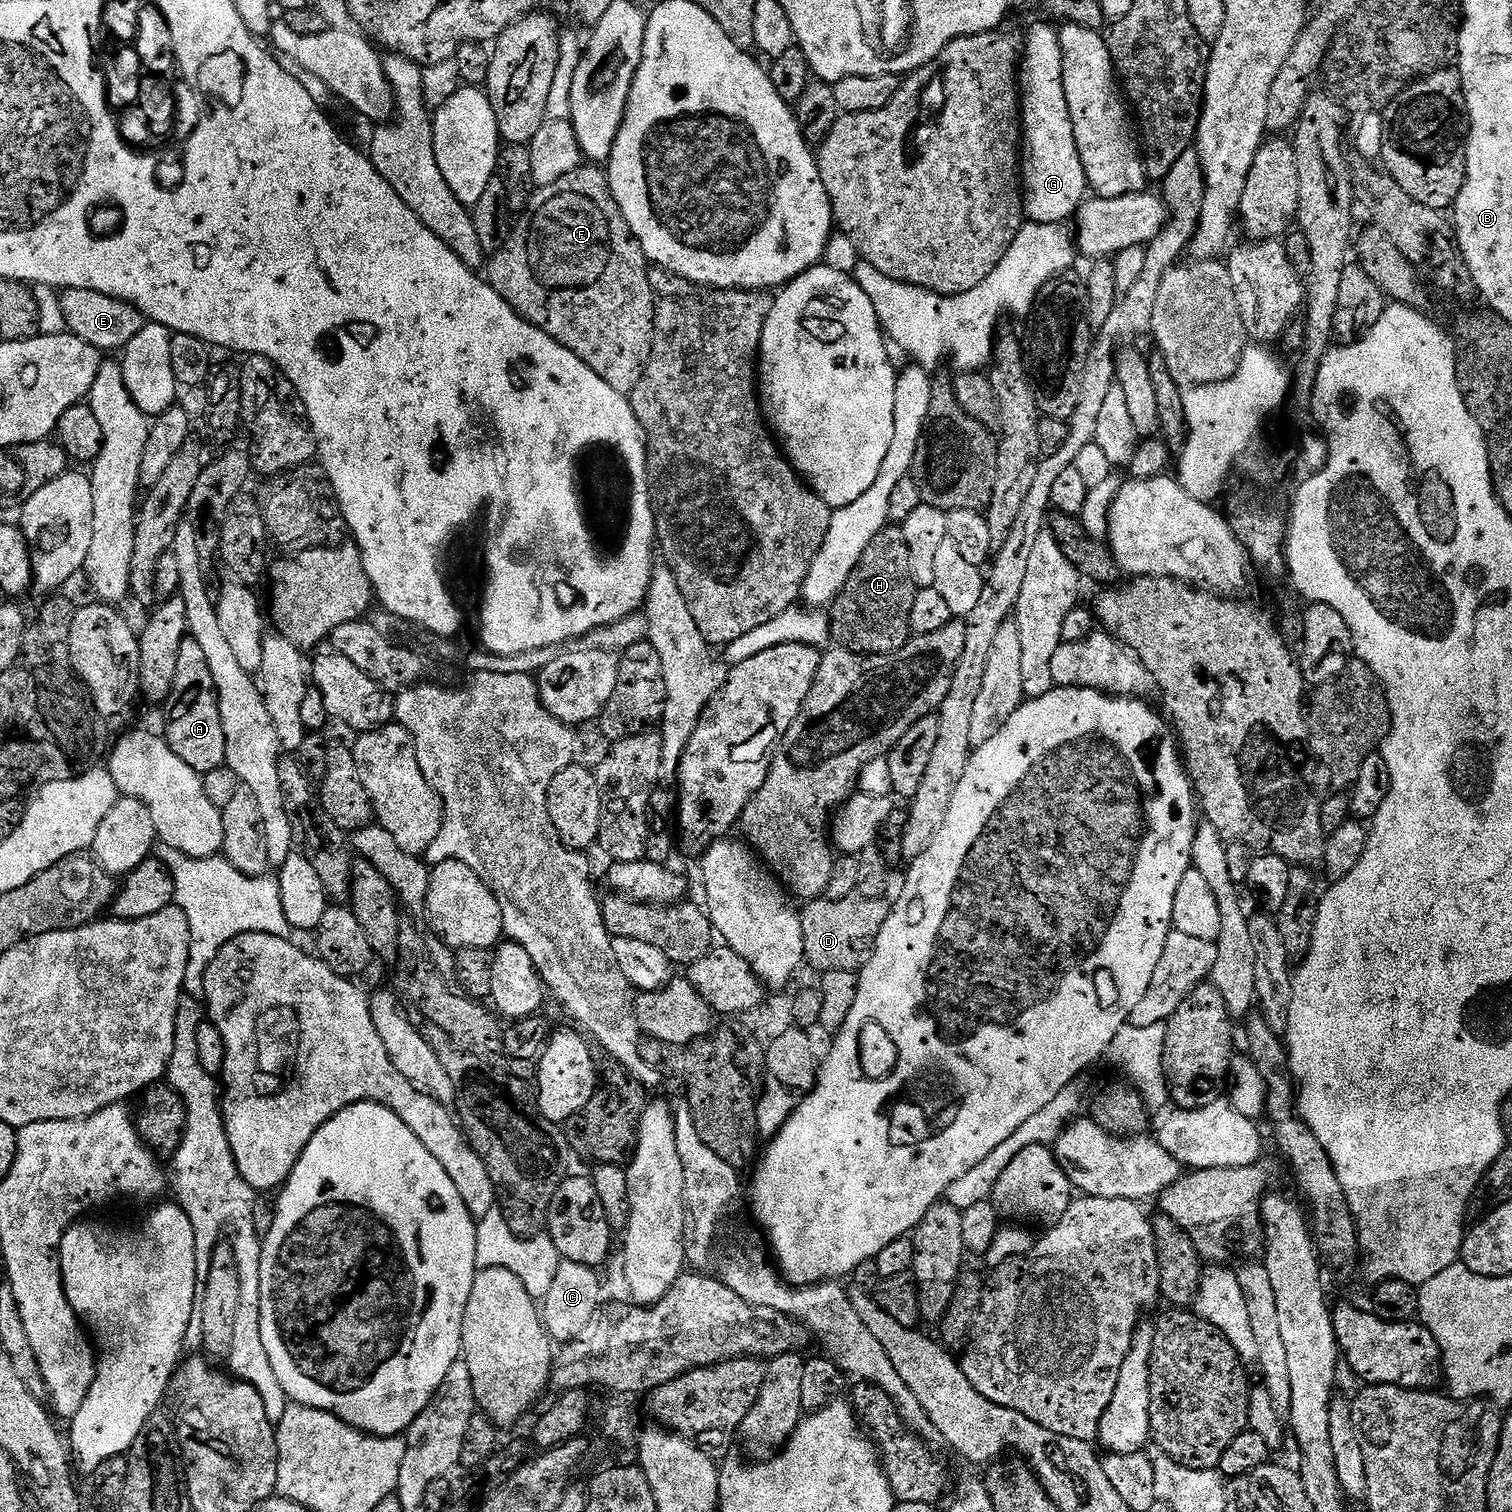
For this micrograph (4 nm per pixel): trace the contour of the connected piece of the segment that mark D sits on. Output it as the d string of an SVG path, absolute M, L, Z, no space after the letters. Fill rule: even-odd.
M859 894L841 900L821 898L807 901L800 912L805 961L809 965L812 963L820 974L830 970L859 973L872 956L868 946L876 946L870 942L876 942L889 911L887 899L871 900ZM850 930L854 930L856 936L850 936Z

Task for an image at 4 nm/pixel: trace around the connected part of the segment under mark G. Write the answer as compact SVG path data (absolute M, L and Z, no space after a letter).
M1032 28L1018 64L1022 117L1022 195L1029 221L1064 222L1086 199L1082 158L1076 156L1074 126L1068 122L1066 90L1062 83L1060 38L1048 28Z

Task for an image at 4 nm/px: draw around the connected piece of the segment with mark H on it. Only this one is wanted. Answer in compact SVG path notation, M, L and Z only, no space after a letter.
M889 526L881 530L866 548L866 554L850 574L846 586L836 597L830 608L831 639L847 652L857 652L860 656L885 656L902 650L910 639L910 606L914 606L917 594L916 583L912 581L910 570L910 546L906 546L903 527Z

